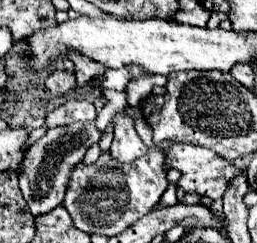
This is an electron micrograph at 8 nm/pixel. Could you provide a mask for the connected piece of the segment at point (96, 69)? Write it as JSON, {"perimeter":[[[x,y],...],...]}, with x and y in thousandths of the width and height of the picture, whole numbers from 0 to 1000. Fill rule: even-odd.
{"perimeter":[[[288,214],[272,222],[272,247],[280,247],[288,272],[296,272],[296,346],[304,346],[304,354],[327,354],[327,346],[342,346],[350,329],[366,329],[366,321],[381,321],[381,313],[397,313],[397,305],[412,296],[412,280],[405,280],[397,263],[366,255],[366,247],[335,239],[335,230],[311,230],[311,222],[304,222],[304,239],[296,239]]]}

